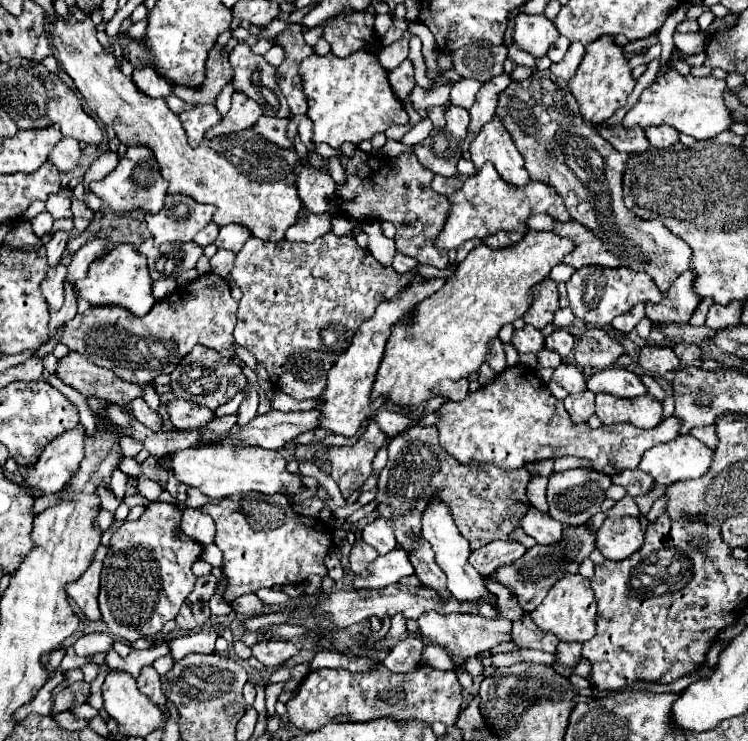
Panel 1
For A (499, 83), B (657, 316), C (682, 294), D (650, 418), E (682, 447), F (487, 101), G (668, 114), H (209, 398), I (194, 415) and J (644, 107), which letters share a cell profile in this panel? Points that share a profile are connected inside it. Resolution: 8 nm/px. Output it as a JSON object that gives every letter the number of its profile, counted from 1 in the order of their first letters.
{"A":1,"B":2,"C":2,"D":3,"E":4,"F":1,"G":5,"H":6,"I":7,"J":5}

